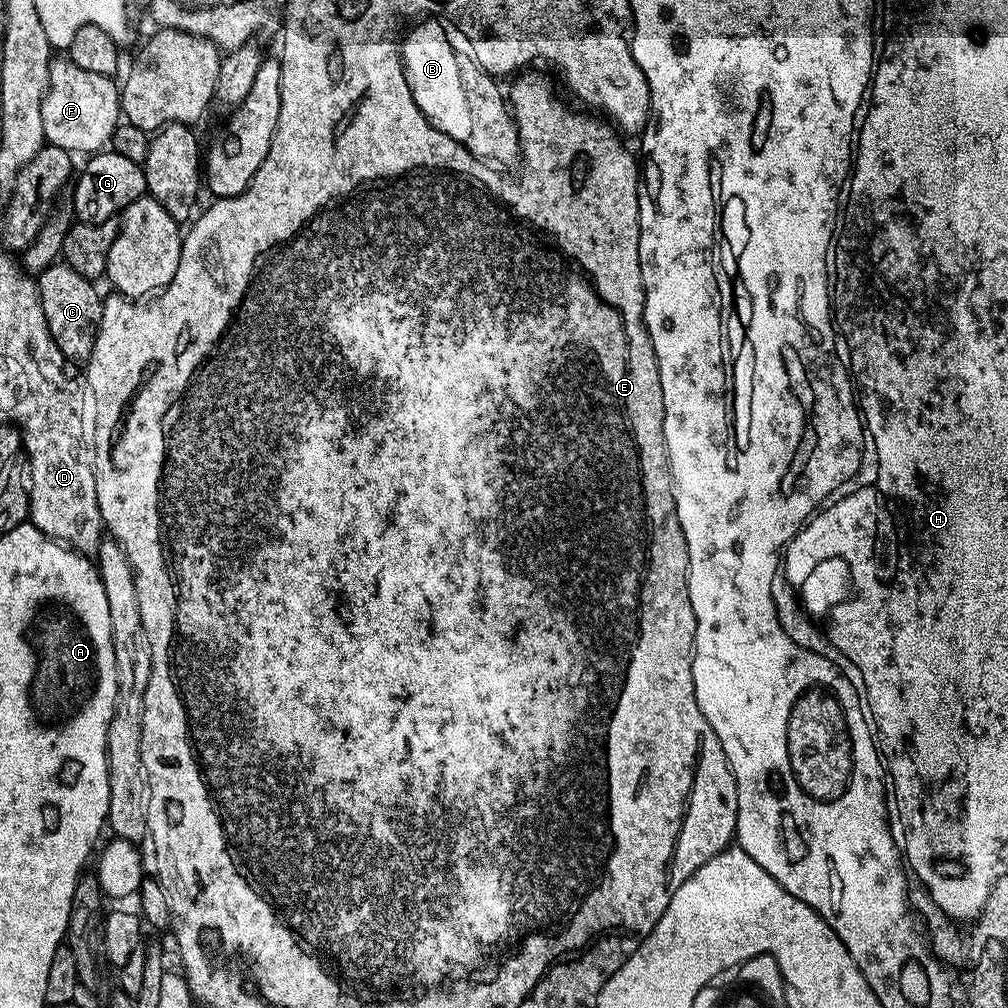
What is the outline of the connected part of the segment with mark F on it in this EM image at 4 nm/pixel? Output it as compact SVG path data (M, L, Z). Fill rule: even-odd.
M67 58L53 59L50 66L48 89L42 102L42 130L47 143L58 146L69 154L77 154L76 152L95 154L111 145L112 135L121 120L120 88L113 77L94 74L90 70L82 70L82 66L74 66L74 62Z

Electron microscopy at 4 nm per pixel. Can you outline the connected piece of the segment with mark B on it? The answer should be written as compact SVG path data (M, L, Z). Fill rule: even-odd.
M426 18L413 26L416 27L400 44L411 96L435 129L441 130L455 141L467 143L471 131L471 115L462 89L459 55L456 56L444 30L445 25L439 19Z

